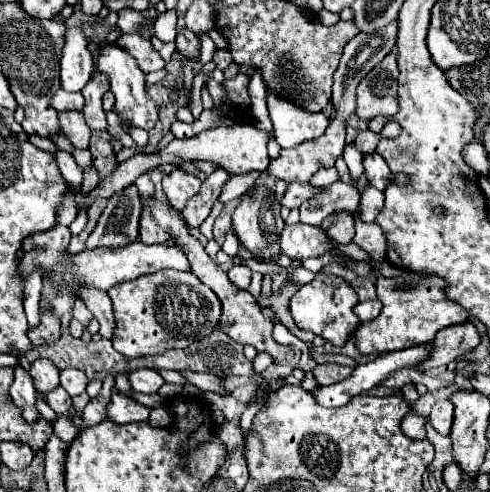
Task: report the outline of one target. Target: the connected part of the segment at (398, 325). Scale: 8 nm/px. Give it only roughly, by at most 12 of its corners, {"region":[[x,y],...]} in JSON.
{"region":[[377,275],[383,309],[353,331],[363,355],[433,341],[469,313],[443,279]]}

